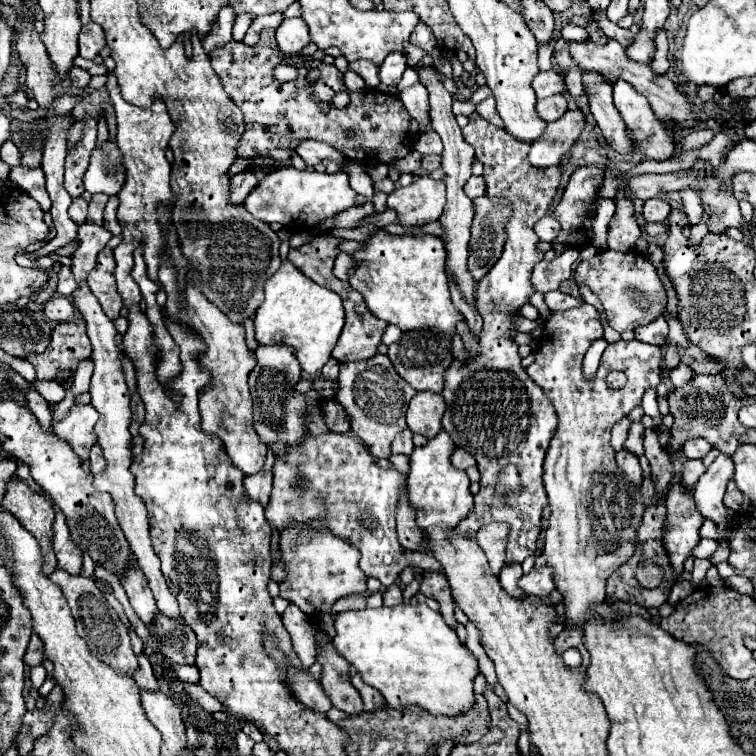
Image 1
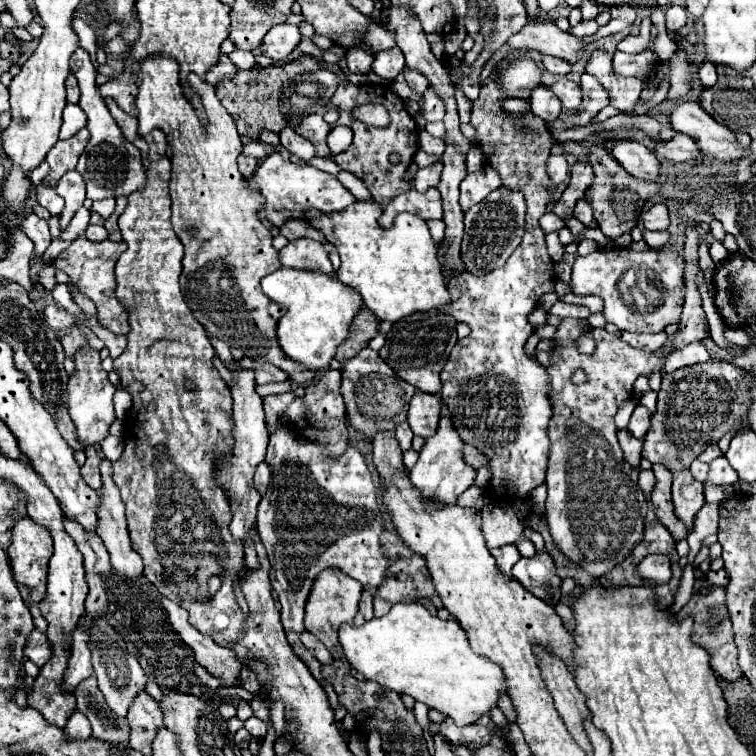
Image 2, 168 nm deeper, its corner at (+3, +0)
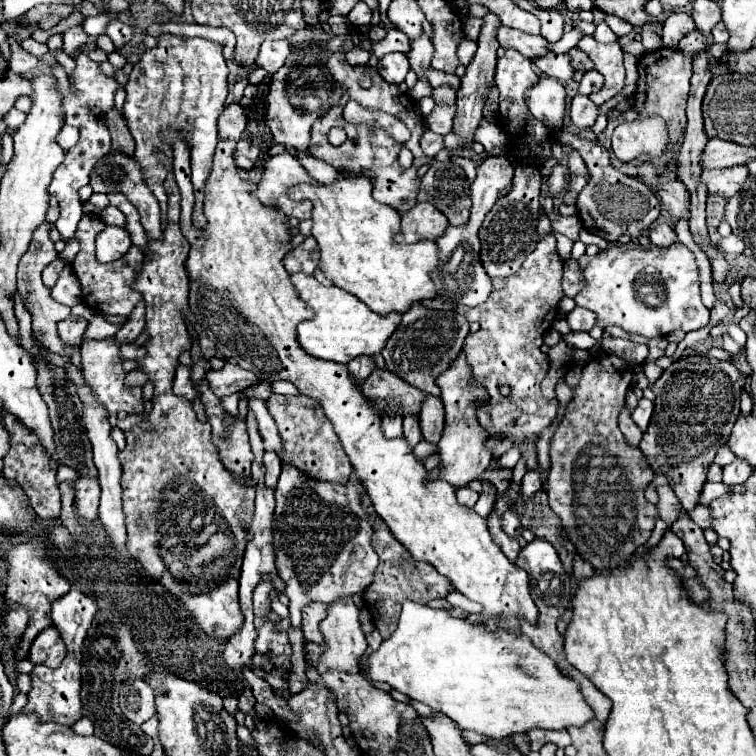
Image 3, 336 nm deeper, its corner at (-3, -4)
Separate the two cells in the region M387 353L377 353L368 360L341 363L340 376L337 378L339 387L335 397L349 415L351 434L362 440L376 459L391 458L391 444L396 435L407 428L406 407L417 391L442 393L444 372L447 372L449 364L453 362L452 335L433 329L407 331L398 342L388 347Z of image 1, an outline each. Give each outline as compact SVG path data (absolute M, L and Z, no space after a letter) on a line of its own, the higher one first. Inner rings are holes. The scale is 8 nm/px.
M433 329L407 331L398 342L388 347L387 353L398 375L416 391L442 393L444 372L453 362L452 335Z
M375 354L368 360L340 364L339 387L335 399L348 413L353 436L364 442L376 459L391 458L391 444L407 428L405 411L417 391L403 380L388 355Z

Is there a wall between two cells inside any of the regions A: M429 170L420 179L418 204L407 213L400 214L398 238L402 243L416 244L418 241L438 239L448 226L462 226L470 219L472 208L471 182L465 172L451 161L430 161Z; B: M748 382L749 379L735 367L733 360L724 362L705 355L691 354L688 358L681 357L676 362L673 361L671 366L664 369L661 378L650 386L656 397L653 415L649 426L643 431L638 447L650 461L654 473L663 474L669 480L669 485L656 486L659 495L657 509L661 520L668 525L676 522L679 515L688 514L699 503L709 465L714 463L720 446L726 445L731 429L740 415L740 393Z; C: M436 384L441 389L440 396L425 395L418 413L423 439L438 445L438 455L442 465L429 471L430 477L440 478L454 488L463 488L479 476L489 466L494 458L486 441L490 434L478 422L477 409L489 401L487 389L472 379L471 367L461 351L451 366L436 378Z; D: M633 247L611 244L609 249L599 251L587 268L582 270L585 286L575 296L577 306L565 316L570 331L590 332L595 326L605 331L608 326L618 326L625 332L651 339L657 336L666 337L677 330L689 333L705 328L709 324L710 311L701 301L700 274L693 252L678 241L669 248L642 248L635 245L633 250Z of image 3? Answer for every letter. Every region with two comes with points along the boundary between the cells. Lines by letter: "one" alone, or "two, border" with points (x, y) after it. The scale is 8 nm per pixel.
A: two, border (418, 203), (420, 201), (432, 203), (450, 225)
B: two, border (669, 484), (674, 496), (687, 513)
C: two, border (440, 396), (445, 414), (445, 427), (442, 436), (438, 440), (438, 444)
D: two, border (577, 306), (580, 305), (589, 309), (595, 315), (596, 325)

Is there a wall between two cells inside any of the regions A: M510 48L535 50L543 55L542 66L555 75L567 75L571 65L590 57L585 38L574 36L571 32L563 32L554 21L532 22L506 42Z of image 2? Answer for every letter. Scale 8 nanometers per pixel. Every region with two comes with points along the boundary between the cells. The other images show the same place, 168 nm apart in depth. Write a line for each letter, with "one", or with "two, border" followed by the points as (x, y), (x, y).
A: two, border (543, 55), (549, 54), (561, 57), (571, 64)

